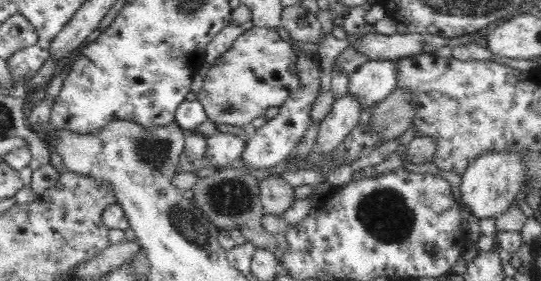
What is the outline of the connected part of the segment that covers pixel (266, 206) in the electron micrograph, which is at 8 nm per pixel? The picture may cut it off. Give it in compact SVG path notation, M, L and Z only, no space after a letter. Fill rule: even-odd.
M269 176L261 179L261 201L264 213L280 216L295 205L295 191L280 176Z

